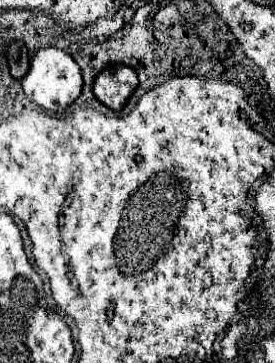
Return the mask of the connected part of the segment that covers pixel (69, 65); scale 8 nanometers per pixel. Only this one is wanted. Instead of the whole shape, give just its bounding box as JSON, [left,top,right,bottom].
[22,47,82,113]

